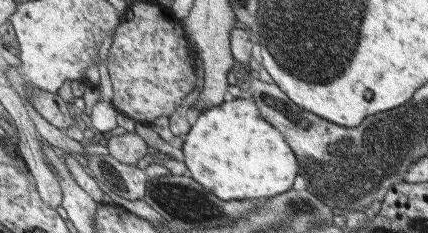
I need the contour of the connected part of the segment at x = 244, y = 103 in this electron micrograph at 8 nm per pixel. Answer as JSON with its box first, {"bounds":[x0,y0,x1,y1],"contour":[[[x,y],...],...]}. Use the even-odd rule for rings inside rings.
{"bounds":[183,95,303,201],"contour":[[[247,95],[202,111],[186,136],[183,152],[185,152],[184,164],[190,171],[191,177],[219,196],[221,200],[226,201],[264,200],[289,192],[297,174],[303,174],[303,164],[298,152],[293,150],[281,130],[261,116],[257,102]]]}

